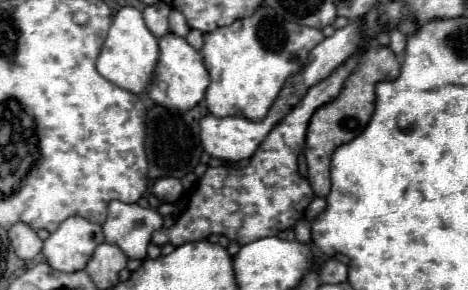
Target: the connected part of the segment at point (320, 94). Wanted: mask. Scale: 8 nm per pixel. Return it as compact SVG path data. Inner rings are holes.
M360 52L354 54L344 66L334 70L332 76L308 88L300 102L270 130L270 134L258 146L256 154L252 156L252 162L246 168L208 168L206 174L200 178L200 184L190 200L188 210L176 220L174 226L156 232L152 236L152 242L158 246L182 246L188 242L206 240L208 234L220 234L244 246L254 240L276 236L282 230L294 228L294 224L304 216L306 206L314 198L310 182L298 172L298 154L304 146L308 122L318 110L318 106L324 106L338 96L346 76L354 70L358 58Z

